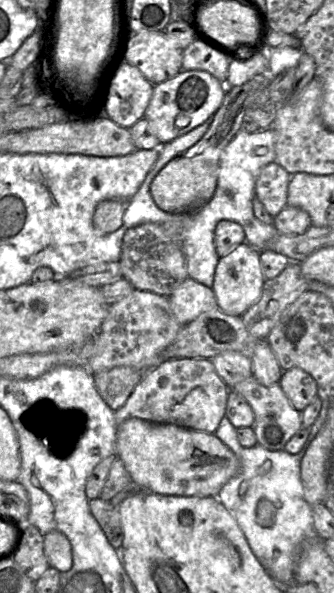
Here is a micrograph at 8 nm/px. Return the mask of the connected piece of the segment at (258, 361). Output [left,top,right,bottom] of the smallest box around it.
[251,339,283,386]

